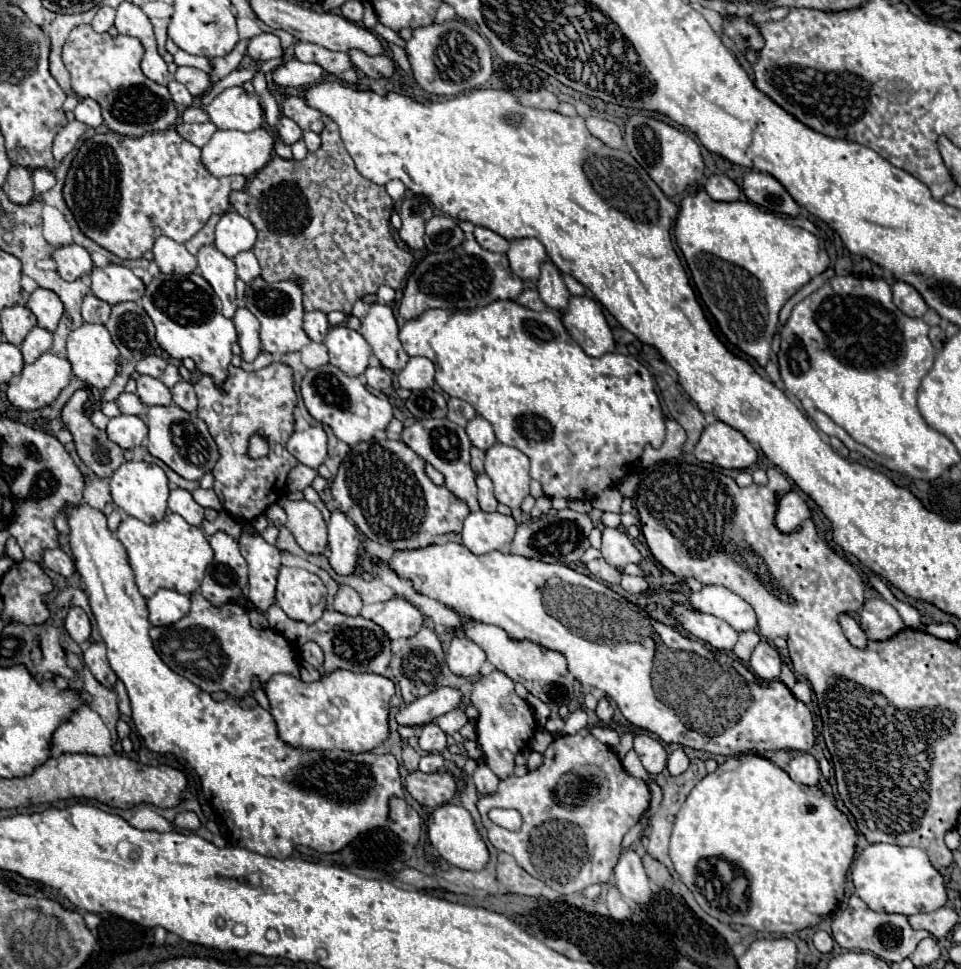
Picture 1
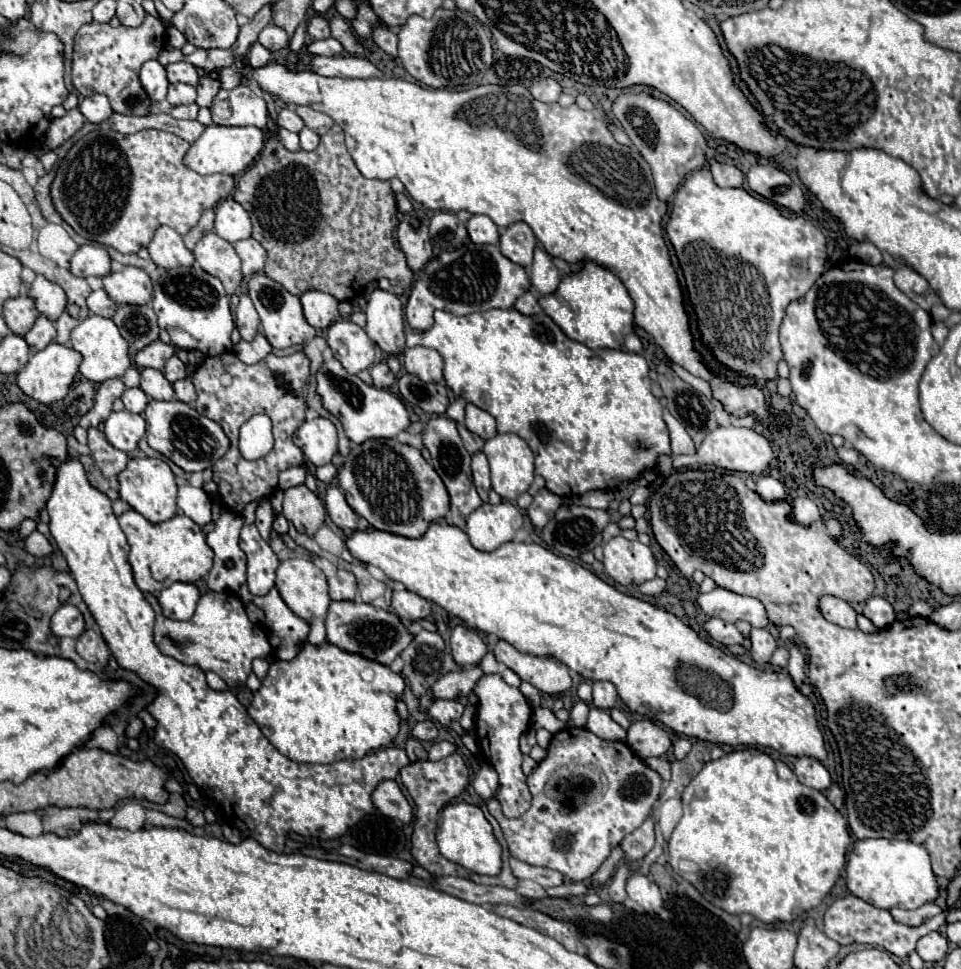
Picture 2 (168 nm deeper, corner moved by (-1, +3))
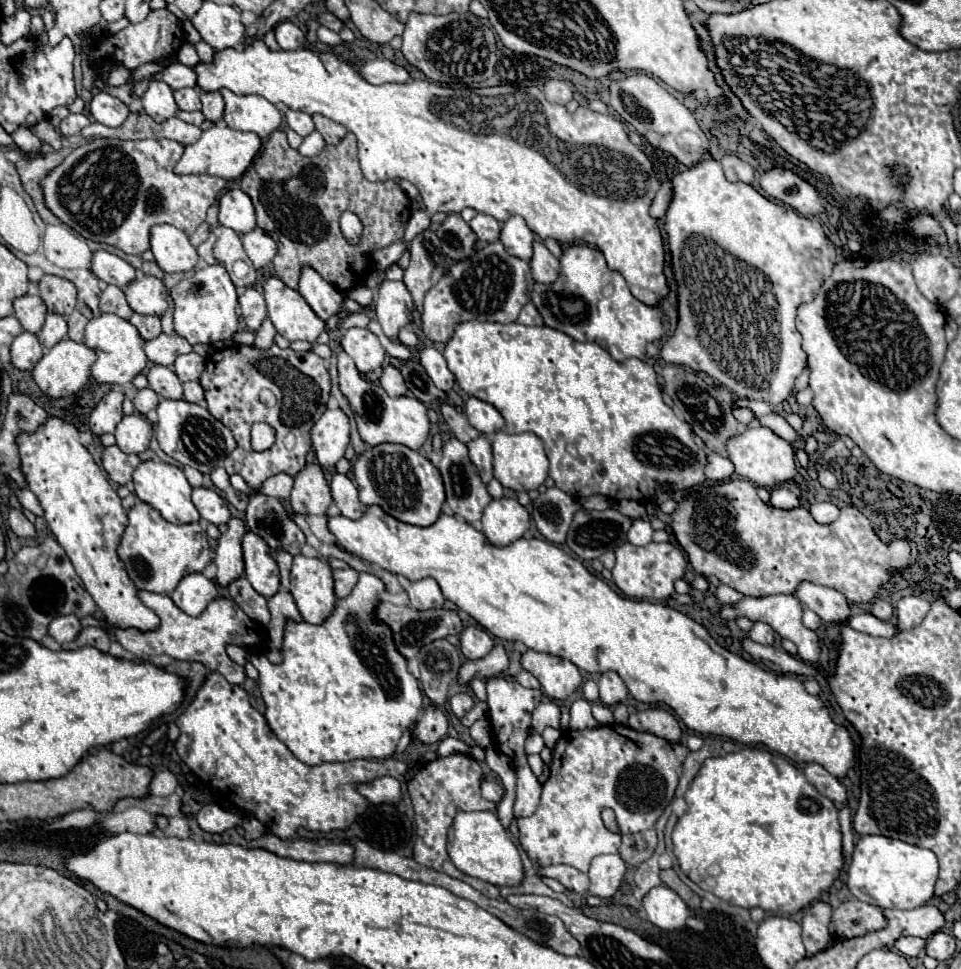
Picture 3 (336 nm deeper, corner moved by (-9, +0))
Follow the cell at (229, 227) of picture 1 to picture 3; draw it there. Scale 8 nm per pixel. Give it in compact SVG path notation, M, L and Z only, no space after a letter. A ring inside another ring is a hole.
M231 188L219 198L219 222L227 228L233 228L239 234L245 234L255 228L255 208L251 198L239 190Z

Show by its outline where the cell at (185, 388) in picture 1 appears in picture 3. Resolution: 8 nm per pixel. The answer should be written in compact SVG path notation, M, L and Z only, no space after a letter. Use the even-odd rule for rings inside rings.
M185 382L185 384L183 384L183 390L185 390L183 398L185 398L187 402L195 402L195 404L203 404L203 402L205 402L203 388L201 388L199 382Z

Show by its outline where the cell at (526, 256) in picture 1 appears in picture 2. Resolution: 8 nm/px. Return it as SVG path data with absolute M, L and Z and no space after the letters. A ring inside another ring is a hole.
M513 223L503 229L503 255L521 267L531 267L537 239L527 223Z

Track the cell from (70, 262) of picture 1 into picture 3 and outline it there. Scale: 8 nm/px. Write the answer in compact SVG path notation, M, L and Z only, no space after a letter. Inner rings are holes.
M99 250L99 252L93 254L91 272L97 278L105 280L107 284L113 284L113 286L119 286L119 288L125 288L137 276L137 270L131 264L127 264L119 256L105 252L105 250Z

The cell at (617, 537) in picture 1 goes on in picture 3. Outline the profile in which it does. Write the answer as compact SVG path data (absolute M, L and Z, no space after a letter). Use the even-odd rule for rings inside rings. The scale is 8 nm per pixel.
M629 542L621 544L615 550L617 562L611 570L612 581L623 595L629 598L647 598L647 600L667 600L675 594L675 580L685 576L685 554L679 546L671 542L649 542L647 546L633 546Z

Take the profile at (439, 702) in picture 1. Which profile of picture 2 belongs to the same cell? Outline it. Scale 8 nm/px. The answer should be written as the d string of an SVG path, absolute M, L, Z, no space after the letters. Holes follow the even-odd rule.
M475 665L475 667L465 667L465 671L453 671L449 675L443 675L433 687L431 687L431 695L433 701L437 699L459 699L459 697L467 697L477 679L483 675L483 671Z

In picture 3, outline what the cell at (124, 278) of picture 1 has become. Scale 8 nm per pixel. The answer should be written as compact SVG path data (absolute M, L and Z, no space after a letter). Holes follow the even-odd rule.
M141 274L123 292L127 296L129 306L137 314L163 316L163 312L167 310L169 292L167 292L165 284L159 278L155 278L155 276Z

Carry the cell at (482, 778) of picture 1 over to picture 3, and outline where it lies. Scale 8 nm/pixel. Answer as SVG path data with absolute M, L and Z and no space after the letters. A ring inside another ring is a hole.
M493 780L493 782L483 782L481 784L481 792L483 792L483 798L491 800L491 802L499 802L503 798L503 784Z

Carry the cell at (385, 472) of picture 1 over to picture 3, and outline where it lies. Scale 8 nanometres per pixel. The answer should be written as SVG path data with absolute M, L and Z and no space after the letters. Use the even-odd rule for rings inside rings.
M379 444L367 448L353 464L353 476L363 504L381 506L387 514L413 526L431 526L445 502L439 470L419 452L401 444Z

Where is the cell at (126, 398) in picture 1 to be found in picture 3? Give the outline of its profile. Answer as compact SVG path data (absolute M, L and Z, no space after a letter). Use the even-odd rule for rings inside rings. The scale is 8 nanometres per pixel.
M151 388L139 390L139 392L137 392L137 396L135 396L135 400L133 400L133 404L135 404L135 410L137 410L137 412L147 414L149 410L157 408L157 404L159 404L159 394L157 394L157 392L153 392Z

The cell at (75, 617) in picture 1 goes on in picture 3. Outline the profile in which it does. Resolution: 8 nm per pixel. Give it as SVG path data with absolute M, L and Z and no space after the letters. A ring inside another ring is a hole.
M69 614L69 616L57 616L57 618L49 624L49 628L47 628L49 636L51 636L55 642L59 642L59 644L73 642L73 640L77 638L79 630L81 630L79 618L73 616L73 614Z

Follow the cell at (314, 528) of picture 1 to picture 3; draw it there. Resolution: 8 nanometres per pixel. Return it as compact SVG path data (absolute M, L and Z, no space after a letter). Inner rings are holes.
M305 464L305 468L301 472L295 474L295 486L291 492L291 506L297 514L325 514L329 504L333 502L331 498L331 490L325 482L325 474L323 468L319 464Z

